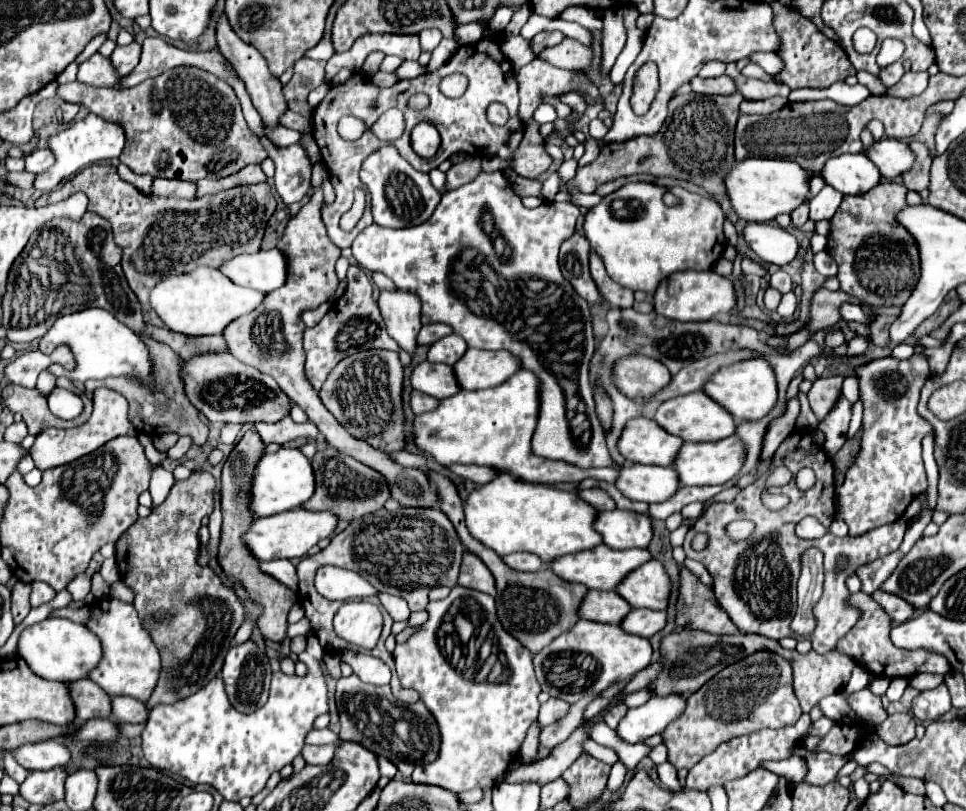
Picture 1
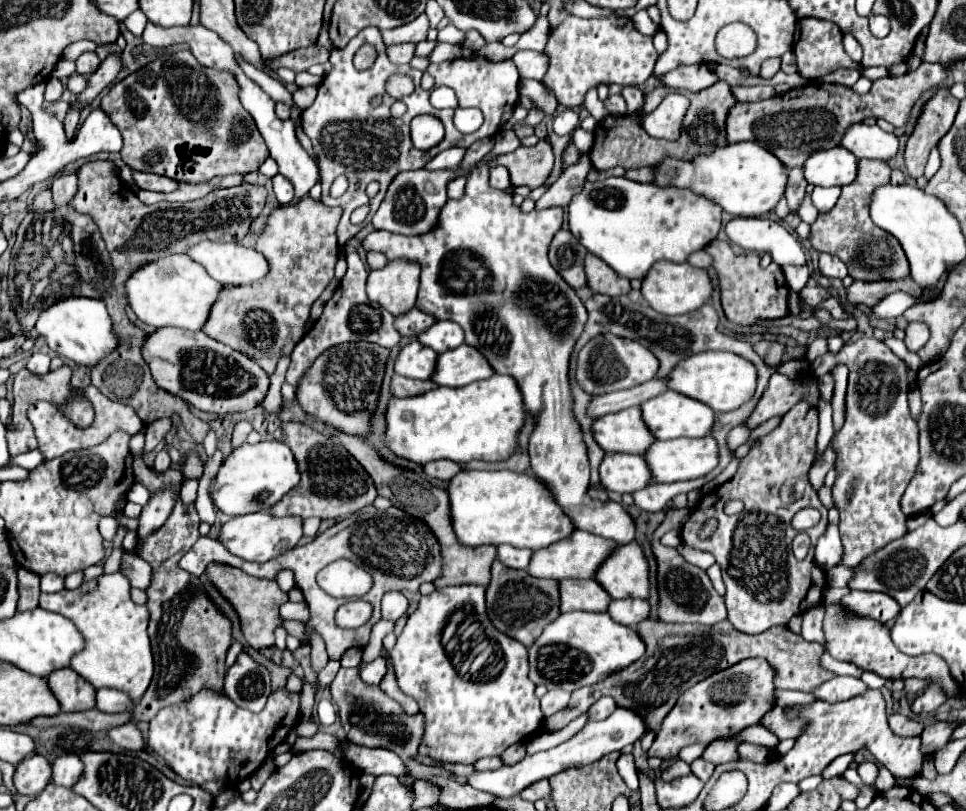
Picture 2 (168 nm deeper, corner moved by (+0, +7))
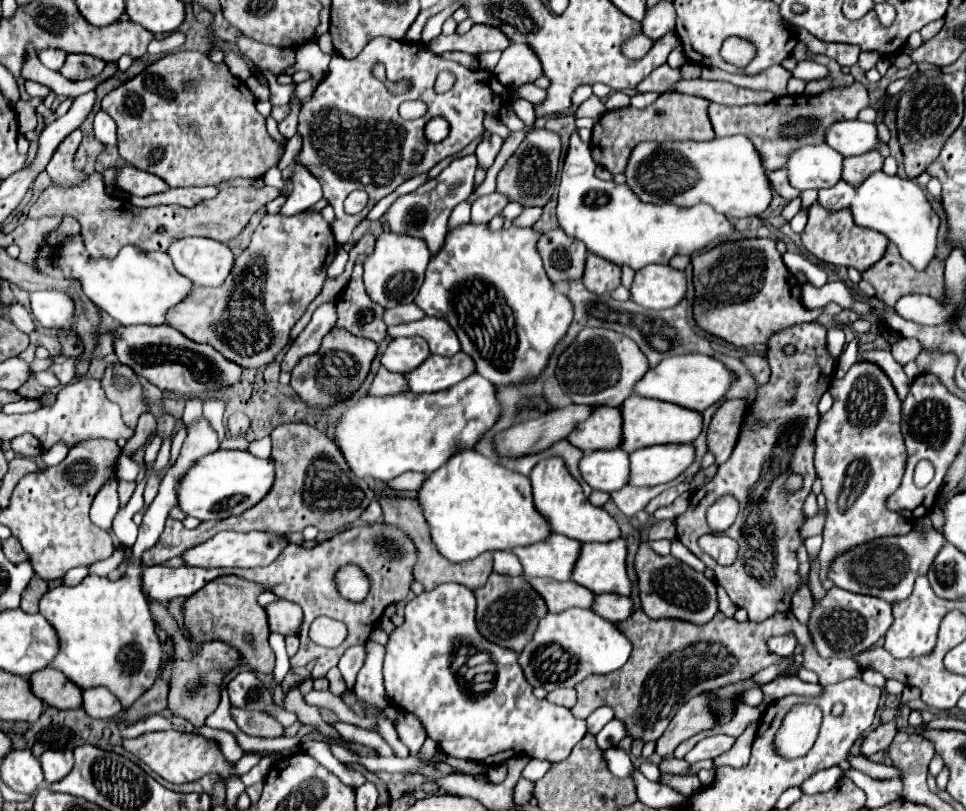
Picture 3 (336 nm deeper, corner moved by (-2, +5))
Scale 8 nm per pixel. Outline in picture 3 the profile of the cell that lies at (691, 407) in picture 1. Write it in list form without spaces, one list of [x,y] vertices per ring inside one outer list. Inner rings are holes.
[[[628,396],[622,406],[620,414],[624,416],[624,438],[620,442],[620,448],[624,452],[634,452],[638,448],[654,446],[654,444],[684,444],[694,442],[696,436],[702,432],[702,414],[682,408],[678,404],[642,398],[642,396]]]

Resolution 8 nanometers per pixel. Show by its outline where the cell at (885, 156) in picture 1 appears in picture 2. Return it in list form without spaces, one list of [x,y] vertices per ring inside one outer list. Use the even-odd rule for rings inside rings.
[[[854,124],[846,130],[842,142],[856,158],[870,158],[870,160],[892,160],[898,154],[900,142],[896,134],[888,134],[878,126],[868,124]]]

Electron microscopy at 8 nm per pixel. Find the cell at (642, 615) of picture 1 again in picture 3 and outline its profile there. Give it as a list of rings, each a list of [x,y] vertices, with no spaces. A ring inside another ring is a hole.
[[[596,594],[592,610],[608,622],[620,622],[632,614],[632,600],[620,594]]]

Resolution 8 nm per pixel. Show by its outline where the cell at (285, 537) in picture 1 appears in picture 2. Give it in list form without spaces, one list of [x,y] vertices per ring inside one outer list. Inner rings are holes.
[[[254,512],[254,514],[236,516],[236,518],[228,520],[220,530],[220,542],[232,554],[236,554],[244,560],[266,562],[266,560],[272,560],[274,556],[280,556],[282,552],[288,552],[294,546],[298,546],[300,538],[304,536],[302,524],[304,524],[304,520],[300,516],[278,518],[278,516],[272,516],[270,512]]]

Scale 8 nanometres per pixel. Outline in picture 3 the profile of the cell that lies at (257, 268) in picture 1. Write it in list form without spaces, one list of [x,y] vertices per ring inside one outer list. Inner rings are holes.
[[[210,238],[176,240],[166,254],[194,286],[220,286],[234,264],[230,248]]]

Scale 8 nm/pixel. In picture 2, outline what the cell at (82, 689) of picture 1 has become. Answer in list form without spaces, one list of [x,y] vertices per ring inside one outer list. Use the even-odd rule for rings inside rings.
[[[62,668],[52,672],[48,678],[48,686],[58,698],[62,712],[82,712],[82,710],[92,710],[94,704],[94,692],[96,688],[78,676],[72,668]]]

